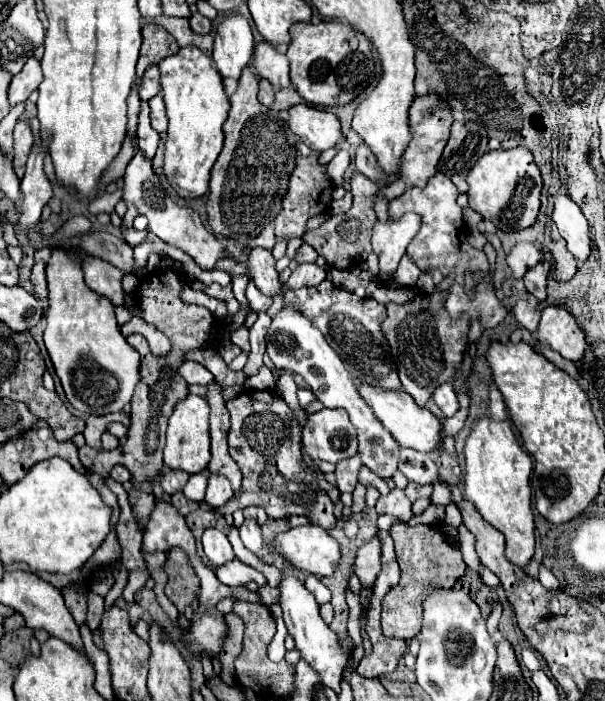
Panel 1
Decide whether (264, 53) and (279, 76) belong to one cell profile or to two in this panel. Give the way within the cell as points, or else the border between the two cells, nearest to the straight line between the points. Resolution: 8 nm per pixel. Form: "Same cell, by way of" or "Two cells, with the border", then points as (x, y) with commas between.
Same cell, by way of (276, 62)

